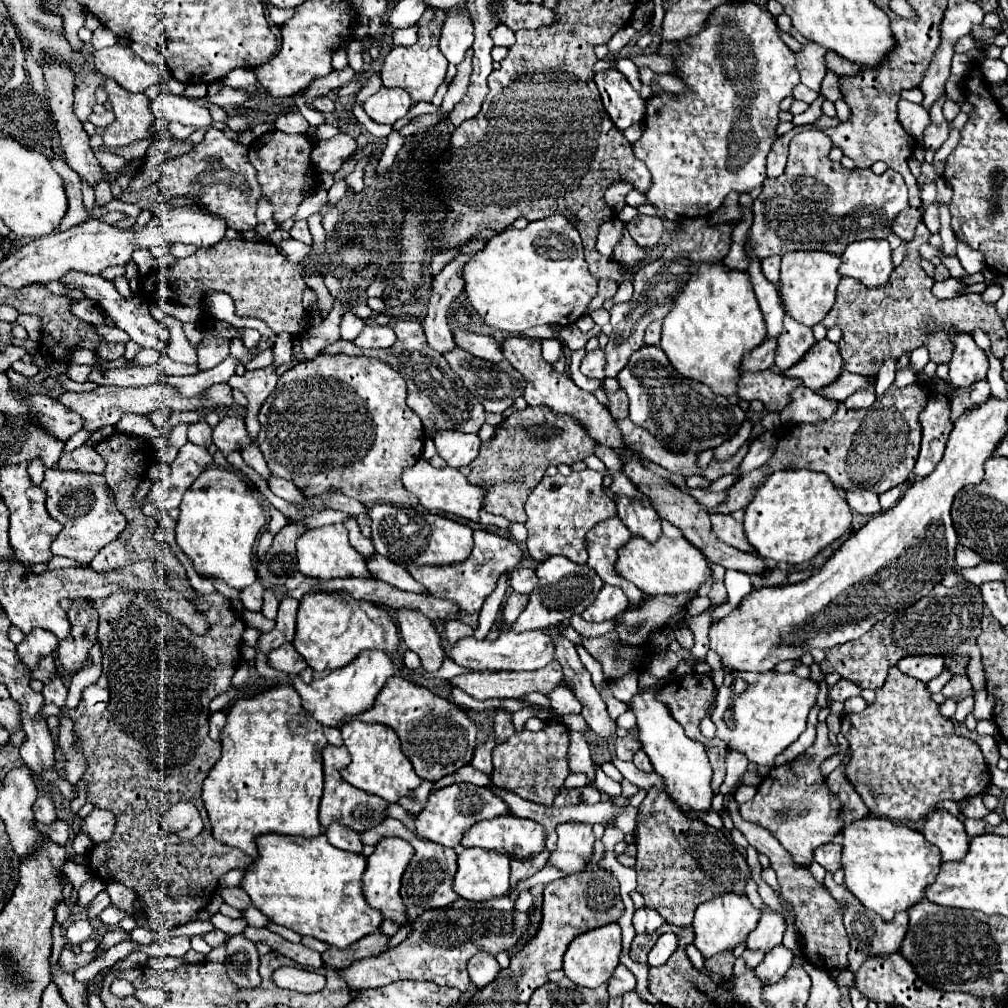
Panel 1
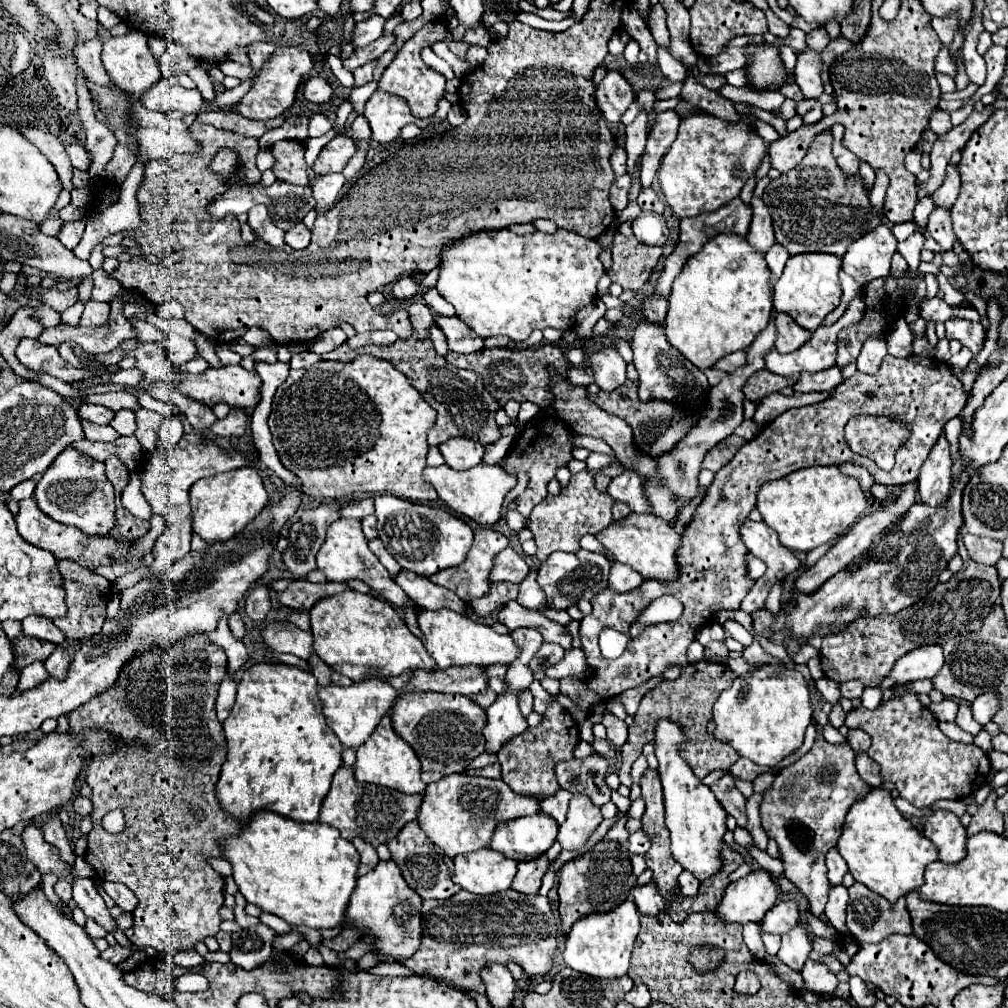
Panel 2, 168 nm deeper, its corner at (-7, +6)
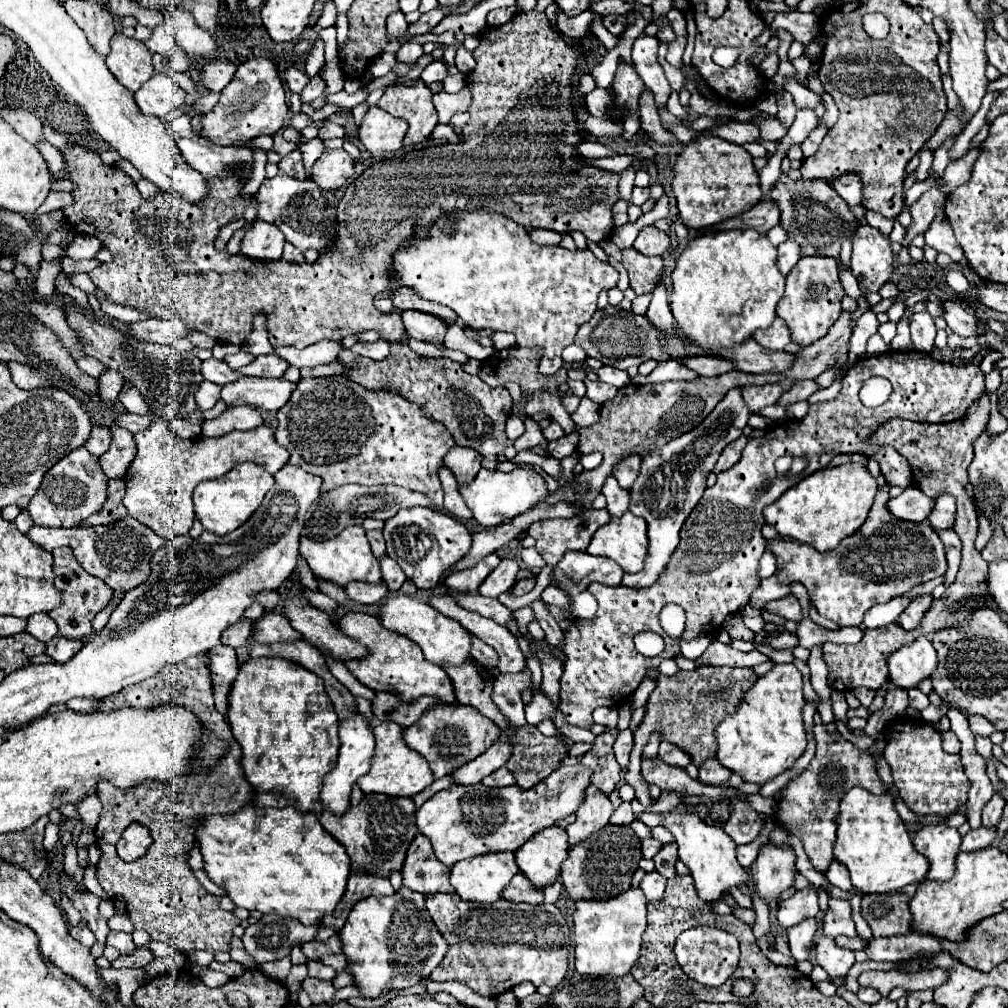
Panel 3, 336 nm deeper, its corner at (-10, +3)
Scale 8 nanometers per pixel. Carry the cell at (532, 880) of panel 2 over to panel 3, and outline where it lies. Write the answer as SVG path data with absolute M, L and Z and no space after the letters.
M521 872L513 876L513 880L505 888L503 896L513 902L527 902L527 904L541 904L543 902L543 892L539 888L535 888Z

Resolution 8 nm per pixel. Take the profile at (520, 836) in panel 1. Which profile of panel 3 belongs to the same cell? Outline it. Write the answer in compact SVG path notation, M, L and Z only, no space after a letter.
M559 826L543 828L533 834L515 852L515 862L519 870L537 886L543 888L559 876L561 862L567 858L567 832Z

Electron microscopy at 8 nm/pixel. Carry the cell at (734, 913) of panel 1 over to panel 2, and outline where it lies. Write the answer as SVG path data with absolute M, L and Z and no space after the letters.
M758 867L750 875L732 881L726 887L724 899L716 909L716 915L730 923L758 923L776 903L778 887L772 875Z

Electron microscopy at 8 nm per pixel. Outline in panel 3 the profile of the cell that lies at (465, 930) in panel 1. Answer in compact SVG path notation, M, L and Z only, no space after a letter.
M429 894L427 896L427 910L437 924L437 930L447 940L449 950L441 964L431 972L431 978L437 982L455 980L467 984L479 996L499 996L501 992L517 986L519 982L533 982L535 986L547 984L557 988L559 982L565 978L567 964L569 964L569 948L573 944L569 924L565 922L561 910L555 904L517 904L505 898L493 904L475 904L461 900L457 894Z

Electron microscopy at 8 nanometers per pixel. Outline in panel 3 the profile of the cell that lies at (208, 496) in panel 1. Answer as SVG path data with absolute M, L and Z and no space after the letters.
M253 462L237 464L225 476L217 478L217 480L205 480L195 488L195 492L193 492L195 514L207 532L225 536L227 532L233 532L235 528L239 528L241 524L247 522L247 518L261 506L267 490L273 484L275 484L273 476L269 472L265 472L261 466L257 466Z

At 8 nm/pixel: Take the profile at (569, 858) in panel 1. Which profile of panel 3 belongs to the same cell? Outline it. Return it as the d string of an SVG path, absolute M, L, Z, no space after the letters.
M589 786L585 790L581 806L577 808L577 820L567 826L569 846L587 840L593 832L607 826L611 814L613 814L613 804L609 802L609 798L603 792L597 792L597 788Z

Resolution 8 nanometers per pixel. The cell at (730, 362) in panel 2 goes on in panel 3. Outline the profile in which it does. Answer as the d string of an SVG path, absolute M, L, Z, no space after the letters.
M687 356L685 366L699 372L701 376L721 376L729 370L735 370L733 360L727 360L723 356Z

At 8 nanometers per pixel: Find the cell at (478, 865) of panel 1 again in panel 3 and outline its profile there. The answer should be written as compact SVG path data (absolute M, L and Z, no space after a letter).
M513 852L481 854L453 864L451 886L463 900L497 902L517 872Z

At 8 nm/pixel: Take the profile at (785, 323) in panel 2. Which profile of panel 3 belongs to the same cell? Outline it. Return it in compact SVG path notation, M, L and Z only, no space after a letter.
M775 318L771 328L767 328L765 332L755 332L753 338L757 338L757 342L767 350L785 350L785 346L791 342L791 332L785 320Z

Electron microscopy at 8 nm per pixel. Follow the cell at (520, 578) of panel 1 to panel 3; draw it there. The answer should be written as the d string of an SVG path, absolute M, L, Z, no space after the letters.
M503 558L499 566L485 578L485 582L479 588L481 596L497 598L499 594L507 592L515 584L515 576L519 572L519 564L513 558Z

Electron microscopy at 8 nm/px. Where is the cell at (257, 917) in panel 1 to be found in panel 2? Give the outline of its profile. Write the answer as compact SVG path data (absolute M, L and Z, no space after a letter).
M262 913L262 915L260 915L260 921L266 923L268 927L272 927L278 935L286 935L286 933L292 931L292 925L284 923L280 917L274 917L274 915L270 915L270 913Z

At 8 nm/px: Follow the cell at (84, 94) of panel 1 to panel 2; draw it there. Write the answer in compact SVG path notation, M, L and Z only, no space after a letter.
M96 35L94 39L76 45L76 65L98 85L112 85L110 77L106 75L104 67L102 67L102 39Z

